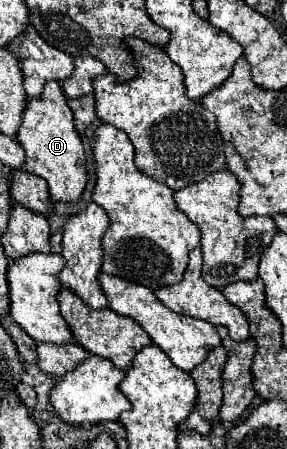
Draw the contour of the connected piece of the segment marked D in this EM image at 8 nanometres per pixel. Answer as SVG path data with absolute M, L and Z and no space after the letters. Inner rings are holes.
M47 82L39 98L27 98L23 110L23 122L17 134L19 144L25 150L25 170L43 178L49 186L49 196L55 202L77 202L85 190L85 150L73 124L73 112L67 106L67 98L59 82Z

